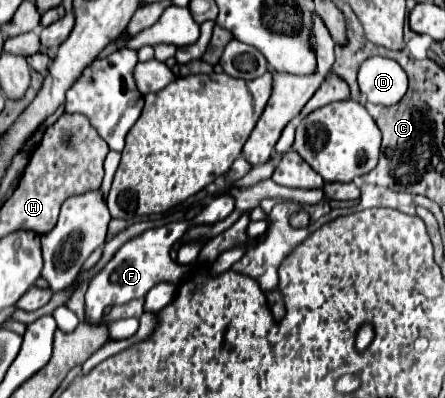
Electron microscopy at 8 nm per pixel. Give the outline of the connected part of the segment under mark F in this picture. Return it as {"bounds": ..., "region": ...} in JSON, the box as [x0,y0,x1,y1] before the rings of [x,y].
{"bounds":[85,194,233,326],"region":[[[223,194],[219,198],[215,198],[201,214],[197,214],[193,220],[181,220],[181,222],[171,222],[167,226],[161,228],[153,228],[147,230],[139,236],[135,236],[133,240],[129,240],[127,244],[123,244],[117,254],[111,258],[111,262],[91,280],[89,290],[85,294],[85,323],[89,326],[101,326],[103,324],[103,308],[109,306],[121,306],[127,304],[135,298],[145,298],[147,292],[157,286],[159,282],[171,282],[171,284],[179,284],[187,274],[189,274],[189,266],[181,266],[177,262],[171,260],[169,252],[173,248],[175,242],[179,242],[187,230],[191,226],[199,226],[199,224],[215,224],[219,220],[225,220],[231,212],[233,212],[233,196],[231,194]]]}

